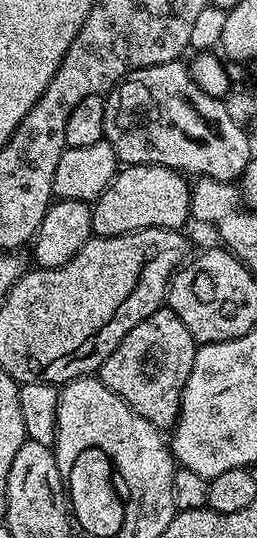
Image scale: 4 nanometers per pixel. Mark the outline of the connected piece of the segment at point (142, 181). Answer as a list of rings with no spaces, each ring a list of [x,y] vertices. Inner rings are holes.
[[[126,165],[92,204],[92,229],[95,236],[123,235],[129,231],[153,227],[185,228],[190,219],[191,184],[170,167]],[[183,179],[183,180],[182,180]]]

